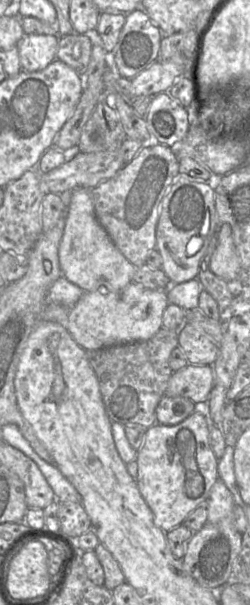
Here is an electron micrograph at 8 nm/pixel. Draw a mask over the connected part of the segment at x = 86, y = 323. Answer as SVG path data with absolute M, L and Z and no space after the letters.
M134 282L121 290L85 292L69 310L66 329L86 351L146 341L163 327L163 313L168 304L166 290L146 289Z

